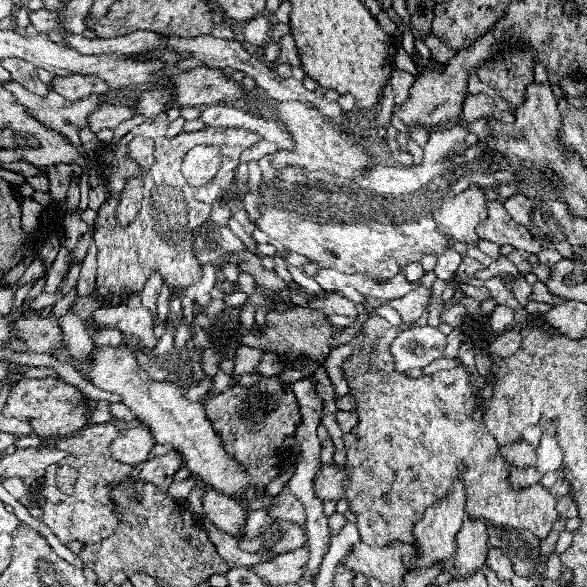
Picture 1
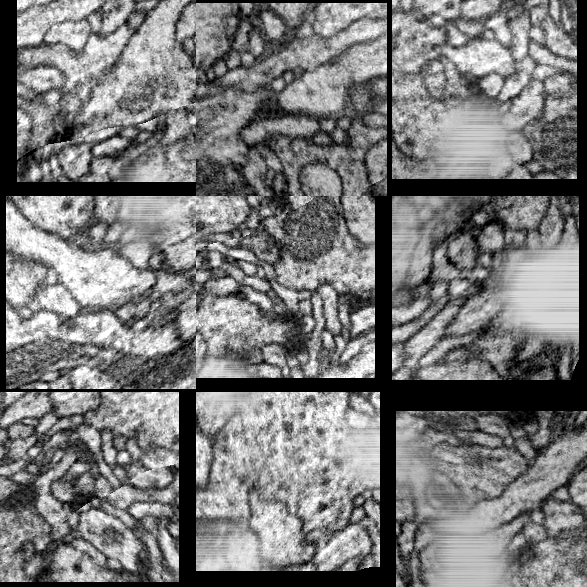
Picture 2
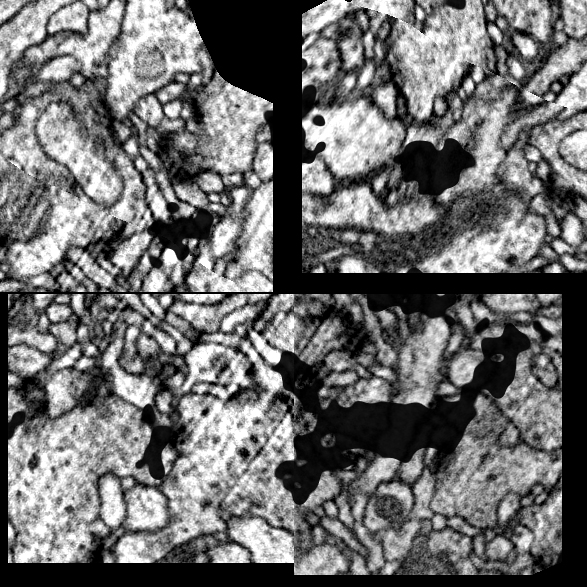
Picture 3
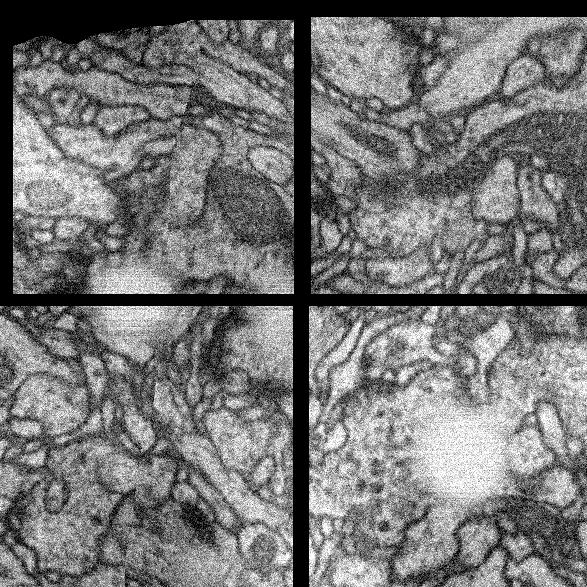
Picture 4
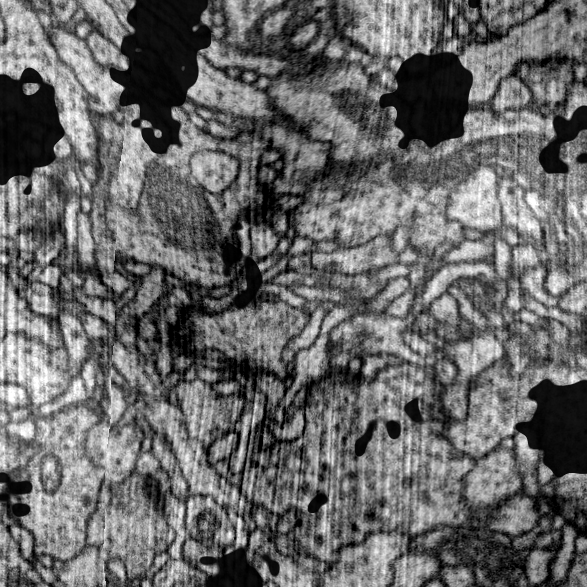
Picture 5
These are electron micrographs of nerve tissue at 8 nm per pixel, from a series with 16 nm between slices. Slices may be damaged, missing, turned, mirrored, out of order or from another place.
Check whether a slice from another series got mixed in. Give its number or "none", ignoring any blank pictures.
none

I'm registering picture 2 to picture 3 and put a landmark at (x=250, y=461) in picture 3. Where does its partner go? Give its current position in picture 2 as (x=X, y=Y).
(x=291, y=437)

